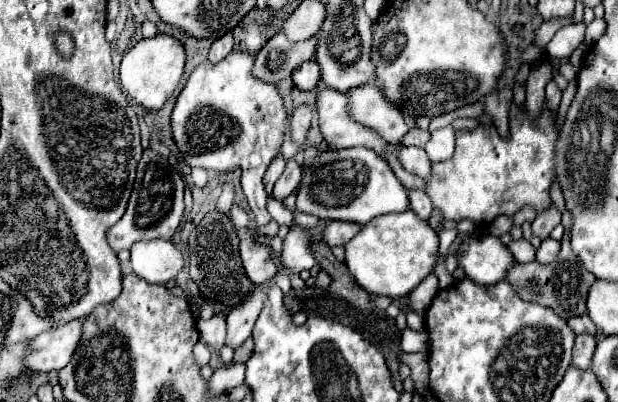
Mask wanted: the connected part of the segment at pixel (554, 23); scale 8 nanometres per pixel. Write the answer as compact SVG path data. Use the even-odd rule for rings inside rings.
M567 18L567 20L549 20L549 22L543 22L537 30L535 30L535 36L533 36L533 42L537 44L537 46L545 46L551 38L553 38L553 34L561 28L561 26L567 26L567 24L571 24L573 22L573 18Z

